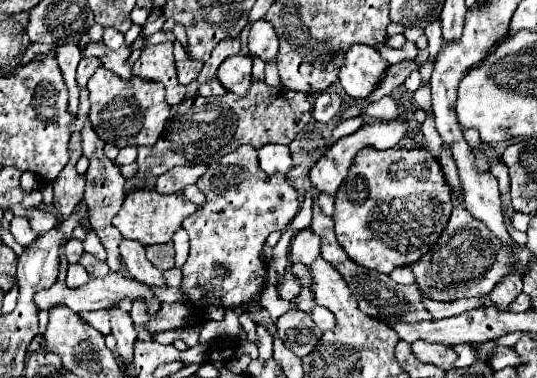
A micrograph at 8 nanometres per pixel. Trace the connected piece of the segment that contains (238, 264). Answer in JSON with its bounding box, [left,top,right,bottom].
[131,145,299,341]

